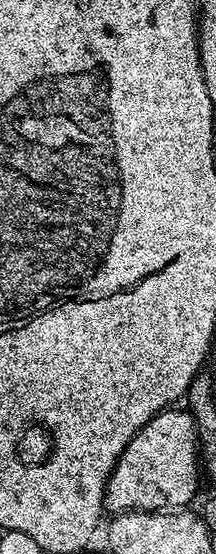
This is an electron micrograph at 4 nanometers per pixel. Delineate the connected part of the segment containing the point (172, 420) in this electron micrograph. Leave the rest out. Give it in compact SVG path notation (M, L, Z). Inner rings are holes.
M178 406L156 414L128 442L106 483L105 507L111 513L182 510L194 500L200 476L200 445L194 415Z

